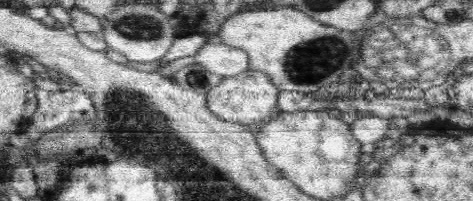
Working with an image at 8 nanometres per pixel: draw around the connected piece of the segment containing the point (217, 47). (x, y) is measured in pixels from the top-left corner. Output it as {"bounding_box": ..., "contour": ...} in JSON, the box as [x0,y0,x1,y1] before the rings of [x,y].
{"bounding_box":[194,40,250,78],"contour":[[[218,40],[206,42],[206,45],[201,47],[194,57],[195,63],[224,78],[234,77],[248,70],[250,64],[246,51]]]}

